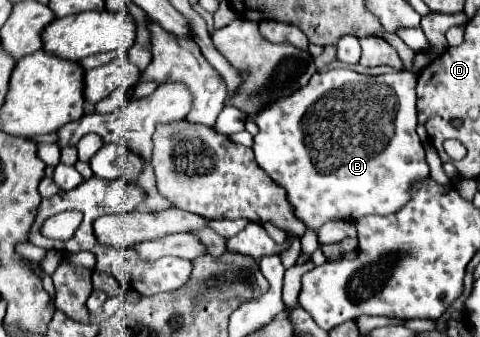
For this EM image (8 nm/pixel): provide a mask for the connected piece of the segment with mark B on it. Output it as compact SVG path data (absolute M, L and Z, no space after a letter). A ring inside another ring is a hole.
M336 68L328 72L316 72L306 86L300 90L292 92L290 96L278 98L274 104L268 104L258 112L258 116L252 118L254 124L258 126L258 134L254 136L254 156L258 166L282 188L288 192L290 204L296 208L296 216L304 220L308 228L320 228L324 222L340 218L340 220L356 220L366 214L394 214L398 212L408 200L410 200L410 184L414 180L426 178L430 174L430 168L424 158L424 148L420 144L420 138L416 134L416 76L412 72L392 72L392 74L382 74L382 76L364 76L346 68Z

